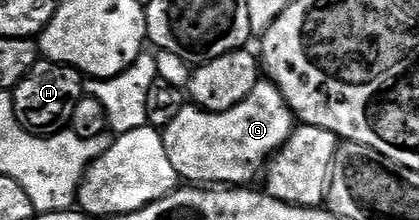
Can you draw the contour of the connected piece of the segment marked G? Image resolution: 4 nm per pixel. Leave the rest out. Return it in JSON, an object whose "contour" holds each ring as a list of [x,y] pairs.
{"contour":[[[260,81],[241,105],[233,105],[228,111],[183,107],[161,134],[165,153],[169,153],[180,180],[191,185],[251,185],[292,130],[293,116],[285,97],[274,83]]]}

